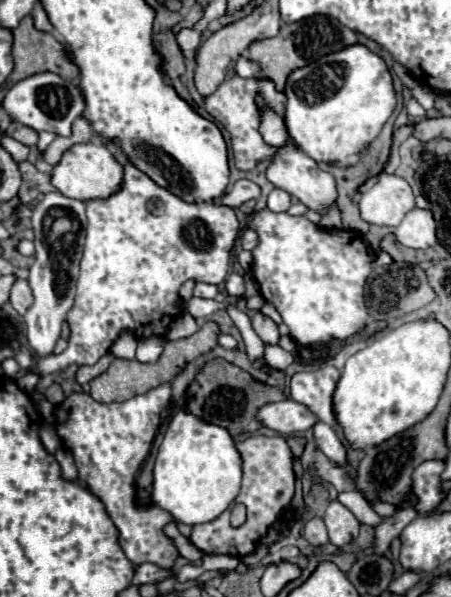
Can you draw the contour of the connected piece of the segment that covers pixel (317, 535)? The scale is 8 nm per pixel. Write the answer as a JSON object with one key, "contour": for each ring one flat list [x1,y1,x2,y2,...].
{"contour":[[312,517,306,525,304,525,304,539,314,545,314,547,320,547,320,545,326,545,328,543,328,533,326,533,326,525,320,517]]}

